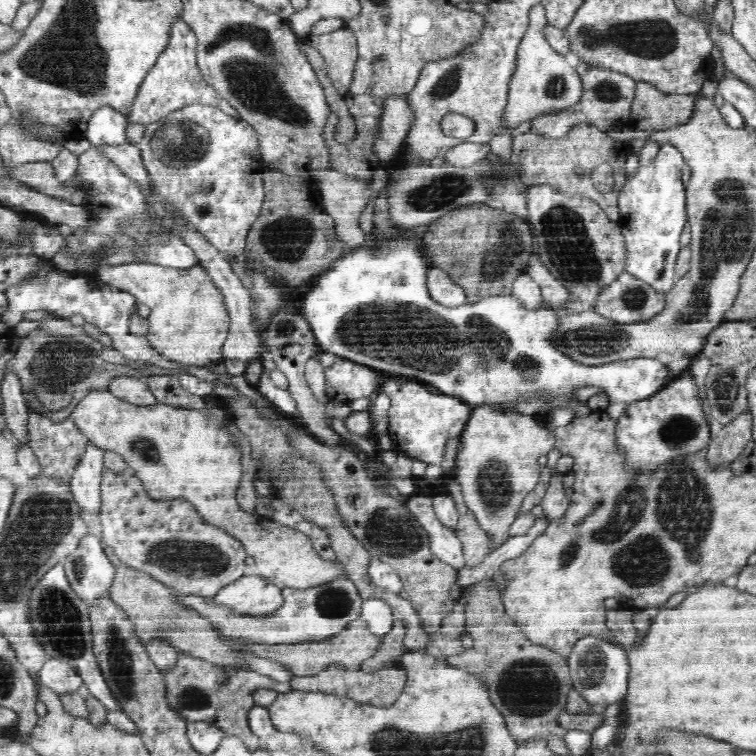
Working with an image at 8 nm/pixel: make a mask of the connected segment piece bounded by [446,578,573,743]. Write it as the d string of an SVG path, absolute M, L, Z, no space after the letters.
M491 578L476 581L469 589L463 590L462 596L466 598L464 612L466 629L474 640L474 646L462 655L448 657L447 667L474 675L480 682L486 682L486 686L490 686L488 688L490 698L494 706L504 714L506 726L516 742L524 743L528 739L538 738L539 735L546 740L548 736L563 737L567 730L558 724L557 718L565 711L568 691L573 686L569 678L570 668L567 659L548 648L534 645L526 639L522 629L511 616L506 614L500 594L496 591Z

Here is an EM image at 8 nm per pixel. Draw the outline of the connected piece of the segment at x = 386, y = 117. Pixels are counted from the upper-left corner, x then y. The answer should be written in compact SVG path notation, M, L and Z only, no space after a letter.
M398 97L386 100L380 122L380 140L374 144L374 151L381 156L382 163L397 156L413 119L411 109L402 106Z

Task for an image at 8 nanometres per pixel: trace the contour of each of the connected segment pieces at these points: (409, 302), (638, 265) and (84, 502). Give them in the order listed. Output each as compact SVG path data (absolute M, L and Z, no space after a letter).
M399 236L398 239L386 240L385 242L377 242L376 240L375 249L368 249L363 243L360 243L359 246L346 249L333 261L328 261L326 265L328 272L322 274L322 276L316 280L316 286L308 292L308 296L304 298L304 310L302 311L303 317L311 326L320 351L332 353L344 359L350 359L352 362L372 367L375 370L378 368L379 372L380 370L386 370L386 372L402 374L402 376L406 376L406 378L410 378L410 380L428 382L428 384L434 386L438 392L456 395L466 404L470 405L471 408L482 406L483 403L496 403L496 405L501 405L506 408L513 408L518 404L518 400L522 400L522 398L530 400L532 396L539 396L539 398L545 398L545 402L547 402L547 408L543 409L542 416L545 416L545 413L556 410L556 408L571 408L575 412L575 418L588 416L593 410L588 407L587 403L578 401L578 397L574 395L574 392L576 392L578 388L597 386L597 388L601 388L601 390L607 394L609 404L618 404L618 402L630 404L652 396L671 379L668 367L654 358L633 358L595 367L577 364L570 360L570 357L564 355L564 353L558 352L558 349L554 348L554 345L551 344L551 334L557 325L557 316L555 316L553 310L582 312L586 308L584 308L584 305L578 298L573 298L573 302L570 305L563 307L552 308L550 304L545 303L545 307L536 310L536 312L530 312L530 309L523 308L523 304L516 301L510 295L502 296L502 298L486 298L486 300L476 302L476 304L472 304L471 306L446 307L445 304L438 303L437 300L430 298L431 295L428 294L428 288L426 288L426 286L428 286L426 277L428 277L430 270L426 250L424 250L424 254L422 254L422 248L420 248L414 240L410 240L410 238L408 238L408 240L402 240L401 238L404 238L404 236Z
M666 142L661 145L659 154L651 159L646 167L640 167L637 175L626 182L626 186L621 188L618 196L620 217L617 224L621 229L622 237L624 237L626 251L628 251L626 270L636 278L649 283L650 287L657 288L658 292L665 292L665 294L677 283L675 262L679 250L682 248L680 236L688 221L687 197L685 196L687 187L683 186L681 170L684 163L681 151L673 143Z
M90 442L79 456L69 487L82 514L99 514L101 478L105 474L103 460L104 450Z

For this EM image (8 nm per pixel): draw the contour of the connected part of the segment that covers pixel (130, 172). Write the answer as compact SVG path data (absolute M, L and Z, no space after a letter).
M133 142L130 144L117 144L116 146L102 144L98 149L110 162L118 167L122 174L131 178L144 194L147 195L152 192L152 181L148 177L146 167L144 167L138 145L134 145Z

